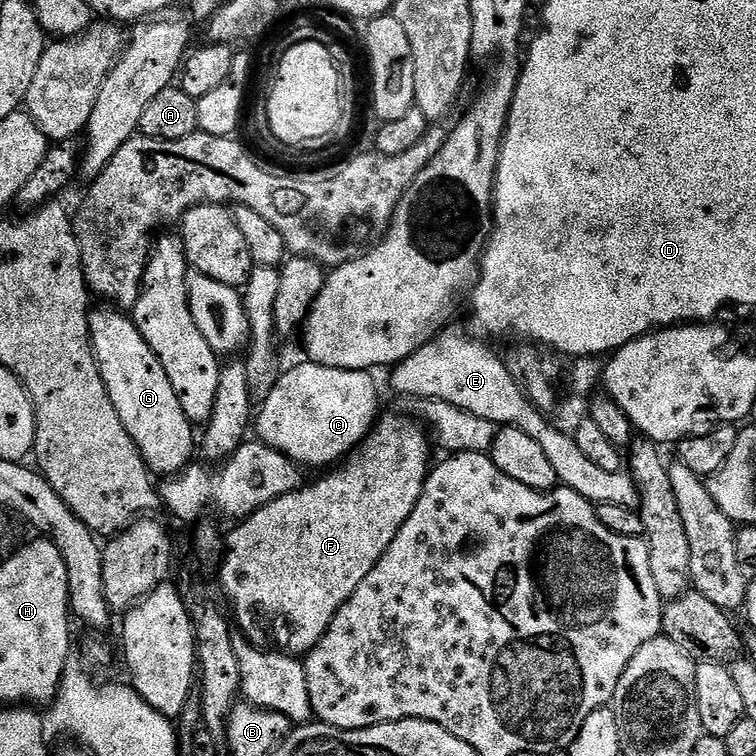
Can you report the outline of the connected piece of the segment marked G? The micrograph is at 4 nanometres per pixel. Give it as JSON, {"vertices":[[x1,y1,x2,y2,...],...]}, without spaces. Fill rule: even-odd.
{"vertices":[[100,306,88,317,92,349,98,362,98,370,106,382,110,402,126,426,126,434,138,446,142,458,157,477,167,478,188,467,194,456,198,440,192,432,194,425,186,418,178,394,162,370,162,362,146,346,146,338,136,329,136,323,123,311,112,306],[193,452,193,456,192,456],[160,475,160,476,159,476]]}

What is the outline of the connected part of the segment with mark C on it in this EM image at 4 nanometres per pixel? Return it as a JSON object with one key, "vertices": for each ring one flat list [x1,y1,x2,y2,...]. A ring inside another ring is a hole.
{"vertices":[[303,363,294,365,289,372,281,371,274,390,270,390,270,398,263,400,255,413,254,432,260,435,259,443,286,454,286,458,305,469,327,469,355,452,372,431,380,392,371,371]]}

